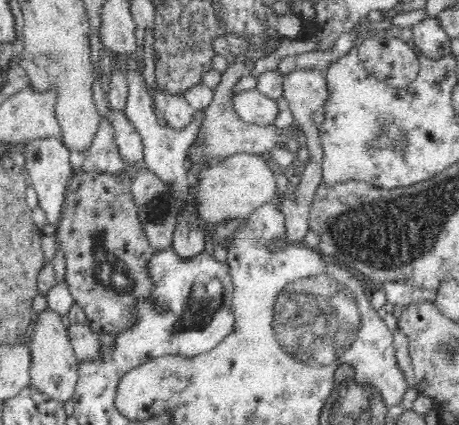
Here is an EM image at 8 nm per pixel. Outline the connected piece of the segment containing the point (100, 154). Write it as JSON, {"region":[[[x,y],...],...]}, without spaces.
{"region":[[[101,117],[91,146],[83,153],[85,159],[80,170],[84,172],[94,172],[95,174],[130,172],[134,177],[143,166],[142,163],[127,163],[121,158],[111,123],[109,119],[103,119],[103,117]]]}

